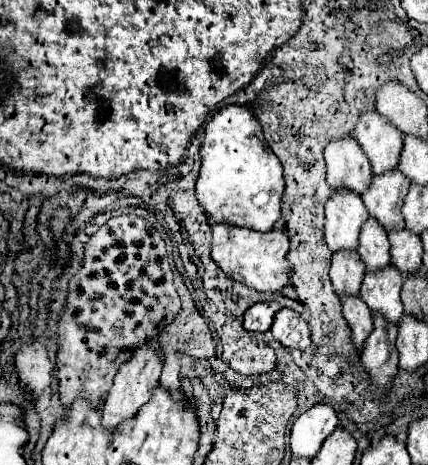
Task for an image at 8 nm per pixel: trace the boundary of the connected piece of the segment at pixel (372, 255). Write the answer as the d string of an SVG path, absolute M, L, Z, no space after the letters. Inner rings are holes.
M369 216L365 226L361 226L357 252L359 252L361 260L365 262L367 270L377 270L391 262L387 232L373 216Z

